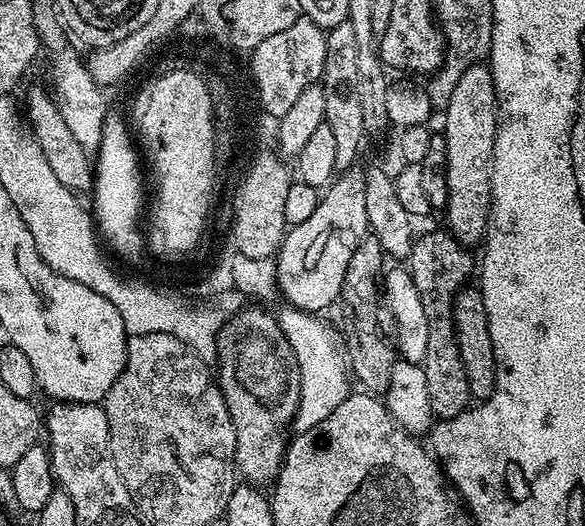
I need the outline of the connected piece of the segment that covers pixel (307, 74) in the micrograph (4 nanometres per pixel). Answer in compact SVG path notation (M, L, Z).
M302 16L294 20L290 28L282 28L282 32L269 36L259 46L255 63L256 77L260 81L260 90L263 91L264 103L267 103L268 110L275 111L281 117L286 116L294 100L298 100L298 96L302 96L308 86L323 79L327 43L327 33L318 28L312 20Z

